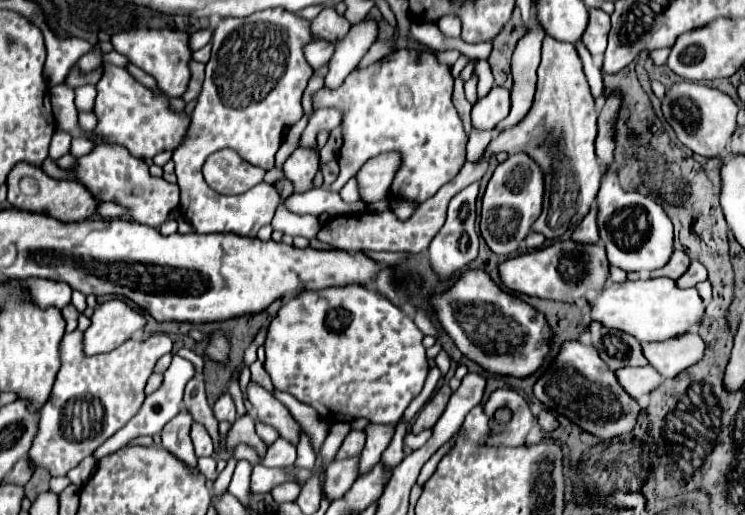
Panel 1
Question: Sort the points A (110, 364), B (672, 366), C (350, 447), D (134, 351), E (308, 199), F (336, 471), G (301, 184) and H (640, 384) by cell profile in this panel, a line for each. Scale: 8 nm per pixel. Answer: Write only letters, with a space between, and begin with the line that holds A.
A D
B
C
E
F
G
H

